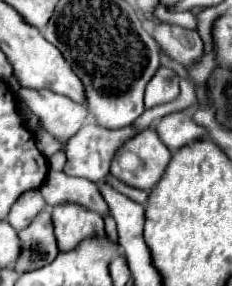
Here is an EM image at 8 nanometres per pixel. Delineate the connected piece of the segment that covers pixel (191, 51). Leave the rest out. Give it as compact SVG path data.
M160 23L154 29L154 39L172 61L184 65L186 69L190 69L190 65L198 63L204 55L204 43L202 43L198 31Z

